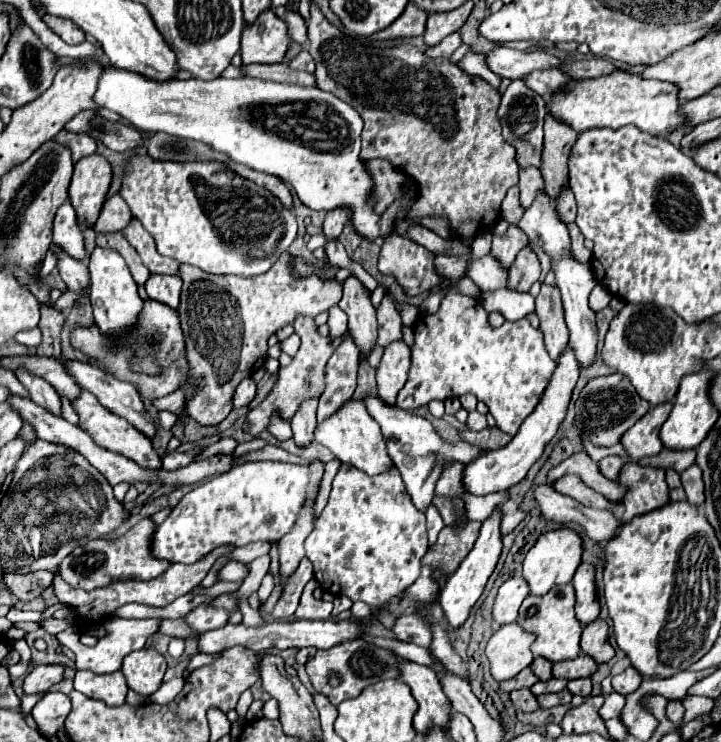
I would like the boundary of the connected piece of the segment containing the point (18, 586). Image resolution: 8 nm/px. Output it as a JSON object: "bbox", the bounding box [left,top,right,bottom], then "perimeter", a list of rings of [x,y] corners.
{"bbox":[4,570,52,602],"perimeter":[[[46,570],[30,572],[30,574],[4,574],[4,584],[18,596],[22,602],[36,600],[44,594],[46,588],[52,586],[52,574]]]}

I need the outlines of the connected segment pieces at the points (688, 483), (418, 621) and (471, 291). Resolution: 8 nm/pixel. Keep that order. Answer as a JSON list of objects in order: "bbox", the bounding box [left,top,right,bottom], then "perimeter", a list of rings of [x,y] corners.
[{"bbox":[682,464,704,504],"perimeter":[[[692,464],[682,474],[682,486],[686,490],[686,498],[690,504],[702,504],[704,502],[704,482],[702,482],[702,470]]]},{"bbox":[394,616,432,648],"perimeter":[[[400,616],[394,626],[394,634],[402,642],[414,642],[428,648],[432,644],[432,622],[422,616]]]},{"bbox":[456,276,481,298],"perimeter":[[[468,276],[461,278],[456,287],[460,293],[474,298],[481,294],[481,290],[474,284],[471,278],[468,278]]]}]

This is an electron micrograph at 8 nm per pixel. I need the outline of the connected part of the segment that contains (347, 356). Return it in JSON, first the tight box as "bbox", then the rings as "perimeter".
{"bbox":[318,334,360,422],"perimeter":[[[344,334],[342,344],[330,356],[326,364],[326,388],[318,404],[318,422],[336,412],[346,400],[352,398],[356,390],[356,370],[358,370],[360,352],[352,342],[350,334]]]}

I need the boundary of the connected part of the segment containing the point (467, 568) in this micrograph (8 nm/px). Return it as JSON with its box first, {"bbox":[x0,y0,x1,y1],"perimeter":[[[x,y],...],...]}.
{"bbox":[440,508,502,628],"perimeter":[[[494,508],[494,512],[482,522],[480,526],[480,534],[478,534],[478,540],[474,542],[474,548],[468,552],[468,556],[460,562],[458,570],[448,578],[446,586],[442,588],[440,592],[440,608],[444,610],[444,616],[448,620],[448,624],[452,628],[458,628],[460,624],[464,624],[464,620],[468,618],[472,606],[476,604],[476,600],[482,596],[482,590],[490,578],[490,574],[494,572],[496,568],[496,562],[498,562],[498,556],[502,552],[502,540],[500,540],[500,520],[502,520],[502,510],[500,508]]]}

